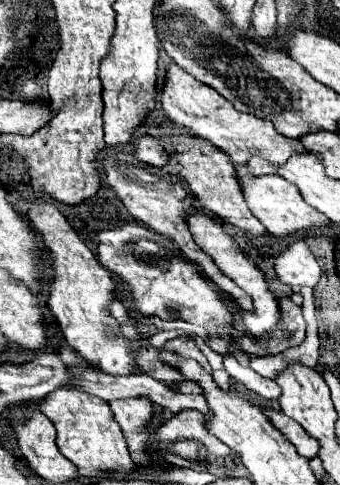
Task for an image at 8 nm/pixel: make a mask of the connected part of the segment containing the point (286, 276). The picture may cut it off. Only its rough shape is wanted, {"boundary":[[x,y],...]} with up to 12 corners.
{"boundary":[[301,239],[275,259],[285,285],[315,289],[321,267]]}

